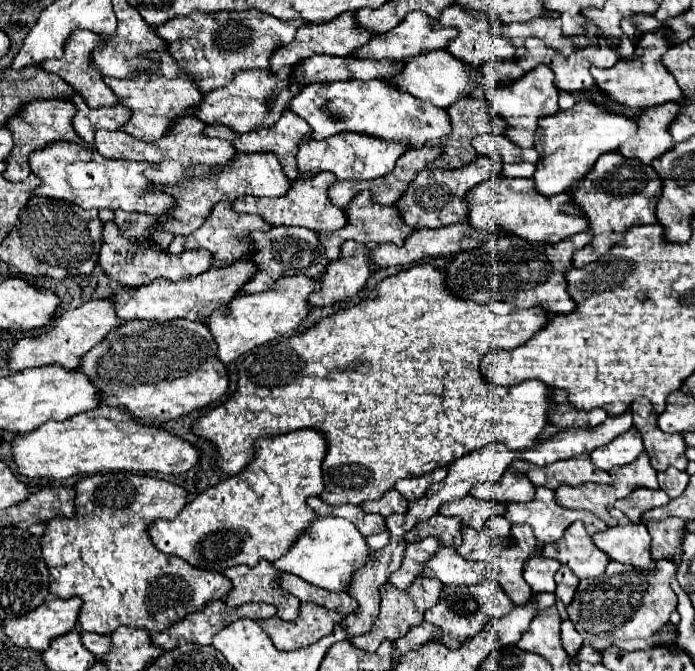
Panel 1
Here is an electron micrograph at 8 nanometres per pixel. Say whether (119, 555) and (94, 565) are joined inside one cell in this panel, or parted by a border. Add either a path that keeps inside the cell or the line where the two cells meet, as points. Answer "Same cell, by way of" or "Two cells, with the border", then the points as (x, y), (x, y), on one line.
Same cell, by way of (121, 565)

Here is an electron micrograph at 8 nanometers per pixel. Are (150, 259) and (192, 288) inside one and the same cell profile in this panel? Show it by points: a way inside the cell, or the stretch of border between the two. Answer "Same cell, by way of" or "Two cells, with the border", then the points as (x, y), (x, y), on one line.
Two cells, with the border (121, 287), (139, 288), (150, 284), (150, 282), (158, 278), (167, 278), (171, 281), (185, 280), (206, 272), (212, 266)

